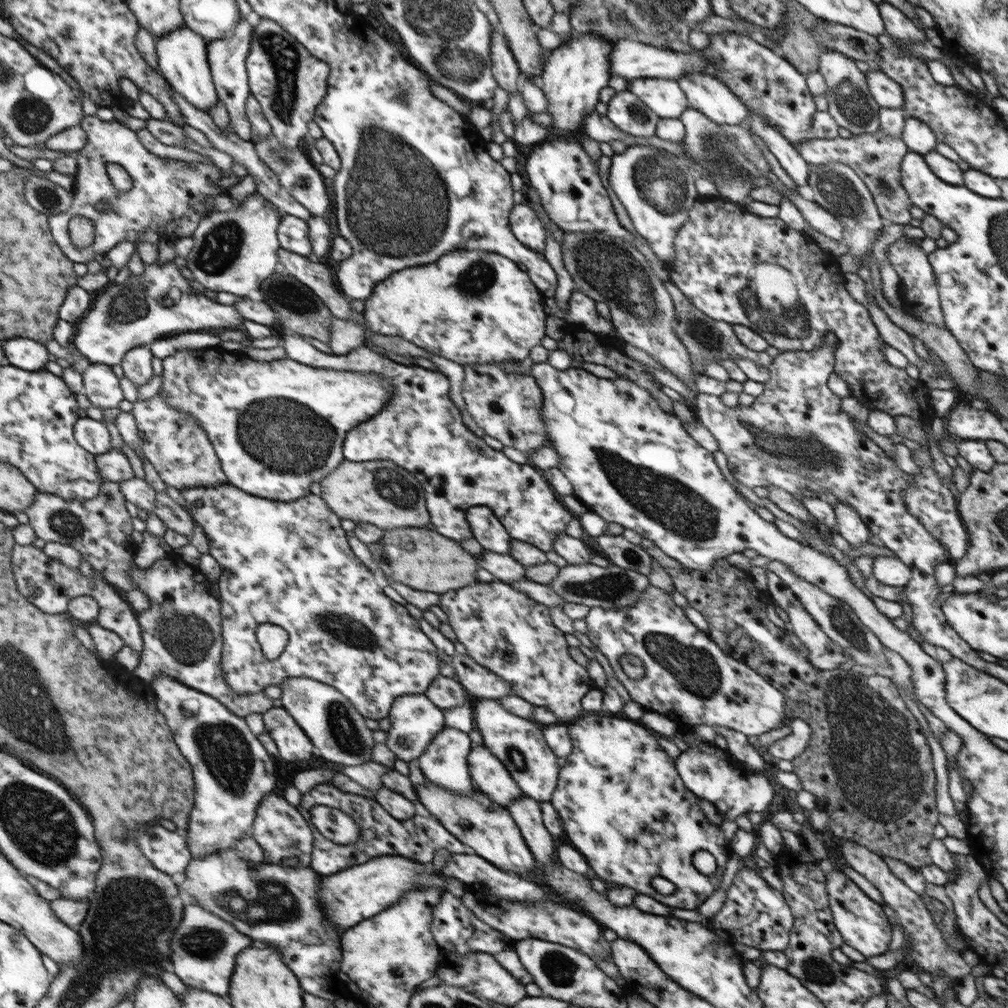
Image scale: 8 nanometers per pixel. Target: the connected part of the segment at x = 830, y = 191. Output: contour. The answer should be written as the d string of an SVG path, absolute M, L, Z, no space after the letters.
M830 162L820 166L810 166L807 184L814 192L813 201L822 205L845 224L846 229L841 242L850 248L848 253L853 257L866 256L878 238L877 232L882 229L884 220L865 182L850 166L840 162Z

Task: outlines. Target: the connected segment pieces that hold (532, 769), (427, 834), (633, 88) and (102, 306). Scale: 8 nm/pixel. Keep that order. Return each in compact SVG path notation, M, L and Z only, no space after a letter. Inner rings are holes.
M475 698L473 711L476 728L483 736L483 745L502 761L523 794L539 803L550 801L558 784L561 760L547 745L542 726L510 712L499 703L499 699Z
M346 792L344 798L350 798L350 814L363 814L361 819L354 819L359 824L361 840L357 844L336 844L310 824L312 831L312 850L310 867L319 875L331 875L346 867L356 866L370 856L400 855L416 862L427 863L434 858L434 852L439 848L447 848L450 852L466 852L467 845L460 842L446 830L436 817L425 817L414 814L412 818L399 821L388 814L381 804L370 797Z
M636 78L629 84L629 92L640 98L660 119L679 118L689 106L686 96L674 80L666 78Z
M174 261L143 265L143 274L130 273L123 283L108 286L92 310L75 325L73 343L89 364L120 365L124 355L136 346L149 345L156 338L207 328L244 329L244 318L233 305L218 304L190 286L190 276ZM178 294L178 300L174 298Z

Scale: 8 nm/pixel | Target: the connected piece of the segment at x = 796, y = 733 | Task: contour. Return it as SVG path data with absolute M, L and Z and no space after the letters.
M802 719L788 720L787 723L792 728L792 732L767 746L767 751L776 759L795 762L802 757L805 748L808 746L812 729Z

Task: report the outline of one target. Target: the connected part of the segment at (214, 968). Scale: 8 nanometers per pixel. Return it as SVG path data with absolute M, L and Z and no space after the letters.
M186 905L185 915L177 928L178 932L170 938L170 960L174 966L174 974L188 988L208 990L227 998L232 987L232 977L236 970L236 956L252 946L252 940L239 931L230 921L202 908L201 905Z

